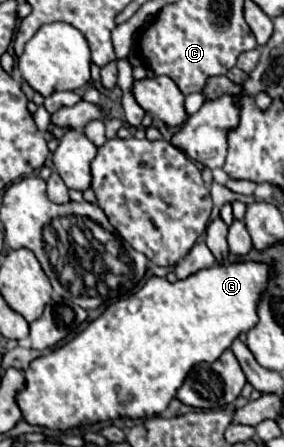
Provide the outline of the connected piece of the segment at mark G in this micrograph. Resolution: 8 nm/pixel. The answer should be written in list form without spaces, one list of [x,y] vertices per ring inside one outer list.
[[[232,263],[202,269],[176,283],[168,283],[160,277],[148,279],[140,291],[110,305],[72,341],[30,363],[24,373],[26,385],[16,395],[22,419],[30,425],[68,431],[108,419],[146,419],[162,413],[174,399],[176,389],[182,385],[192,365],[216,361],[240,333],[256,325],[256,301],[268,285],[268,277],[268,265],[264,263]]]

